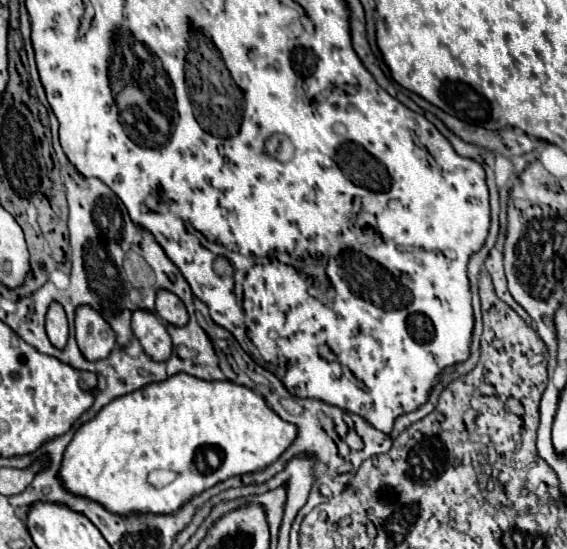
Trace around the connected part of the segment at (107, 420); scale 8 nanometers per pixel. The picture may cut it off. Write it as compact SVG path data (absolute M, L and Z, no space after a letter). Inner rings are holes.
M176 373L172 375L170 379L166 381L160 381L160 383L152 383L152 385L146 385L144 389L138 389L134 393L128 393L128 395L122 395L118 399L114 399L112 403L108 403L92 421L84 423L74 439L70 441L70 445L66 447L66 453L62 457L62 465L60 465L60 471L58 471L58 479L60 483L64 485L64 489L76 497L84 497L84 499L90 499L94 503L100 503L106 511L118 515L118 517L130 517L130 515L146 515L146 513L152 513L152 515L174 515L176 511L180 511L188 501L192 501L196 495L208 491L210 487L214 487L216 483L220 481L226 481L230 477L236 477L236 475L244 475L244 473L258 473L262 469L266 469L268 465L276 463L278 457L296 441L298 437L298 429L296 425L284 421L282 417L278 417L270 407L268 403L264 401L264 397L256 391L252 391L250 387L244 387L244 385L238 385L238 383L232 383L232 381L202 381L198 377L192 377L188 373ZM152 471L170 471L174 473L176 477L166 483L164 487L156 487L150 483L150 473Z

